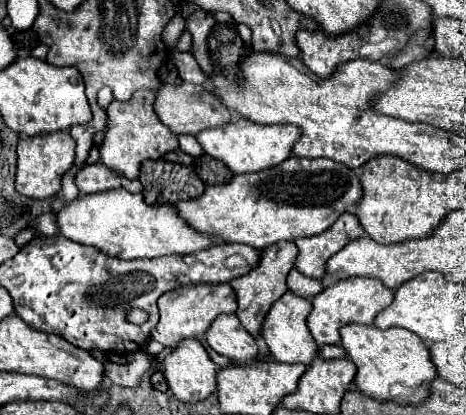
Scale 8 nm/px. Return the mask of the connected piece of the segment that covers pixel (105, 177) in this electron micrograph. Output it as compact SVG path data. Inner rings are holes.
M101 163L95 165L85 165L77 177L75 177L75 185L79 187L79 191L83 195L91 195L91 193L103 193L109 189L117 189L123 187L129 193L141 193L141 183L139 181L131 181L121 173L115 173L111 169L107 169Z

